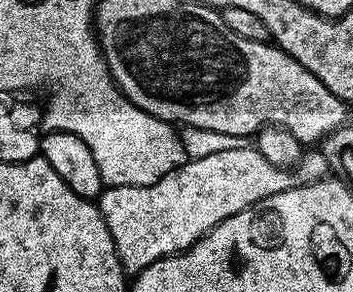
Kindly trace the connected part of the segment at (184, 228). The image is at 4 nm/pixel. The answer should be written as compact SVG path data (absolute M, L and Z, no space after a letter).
M255 146L249 148L221 148L218 152L209 152L206 156L186 159L171 174L159 178L151 186L105 186L95 203L103 222L107 222L107 230L115 242L115 250L122 268L126 273L136 274L143 271L151 262L159 262L165 256L176 256L178 252L186 252L194 242L206 236L215 225L247 210L255 202L263 198L271 198L271 194L283 194L283 190L298 188L304 184L314 184L330 175L331 165L328 158L320 150L302 151L296 165L292 168L280 168L260 153Z

